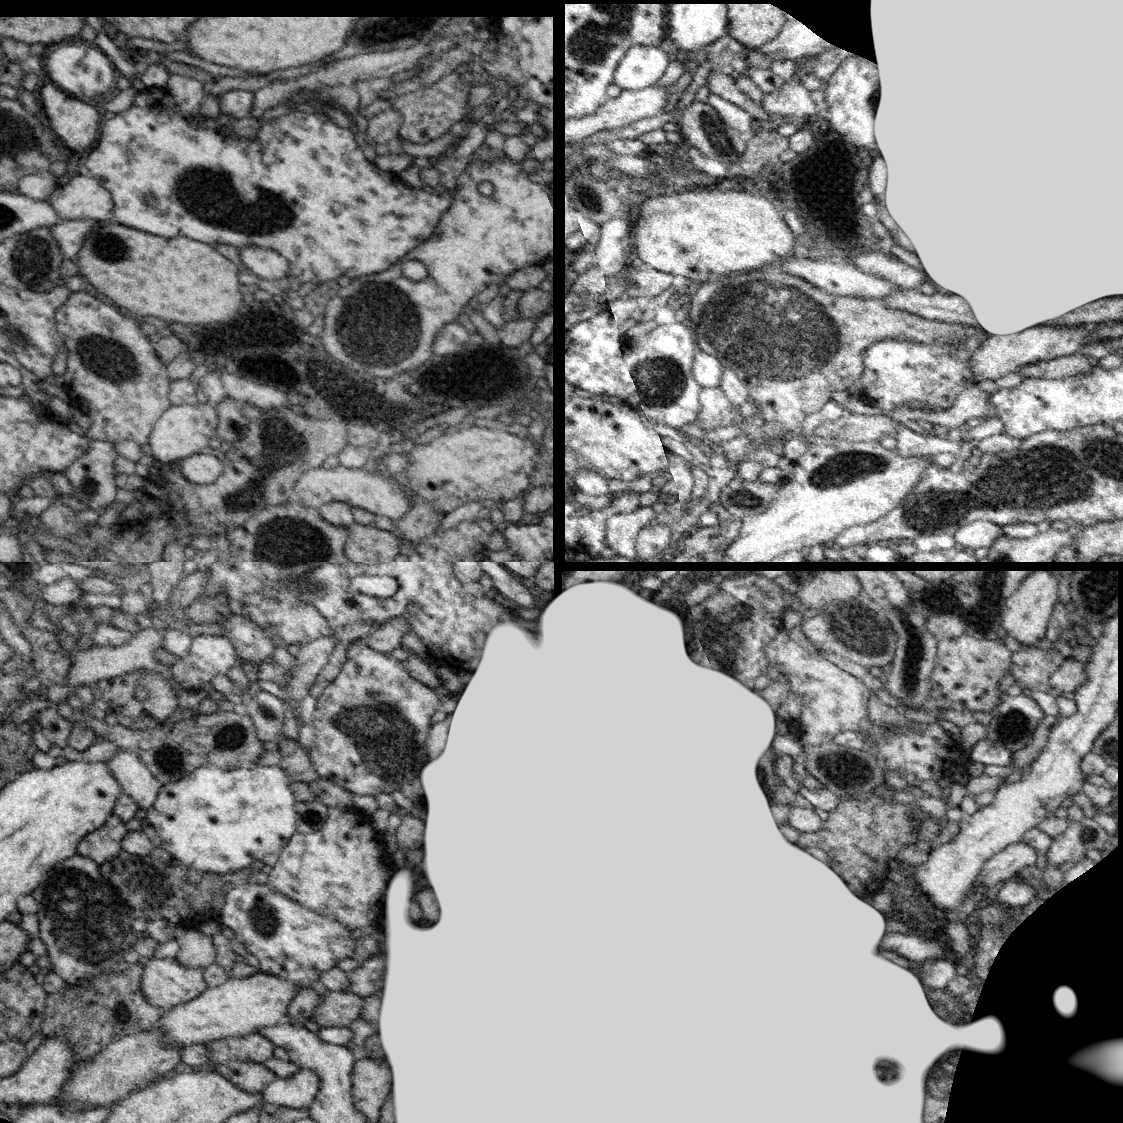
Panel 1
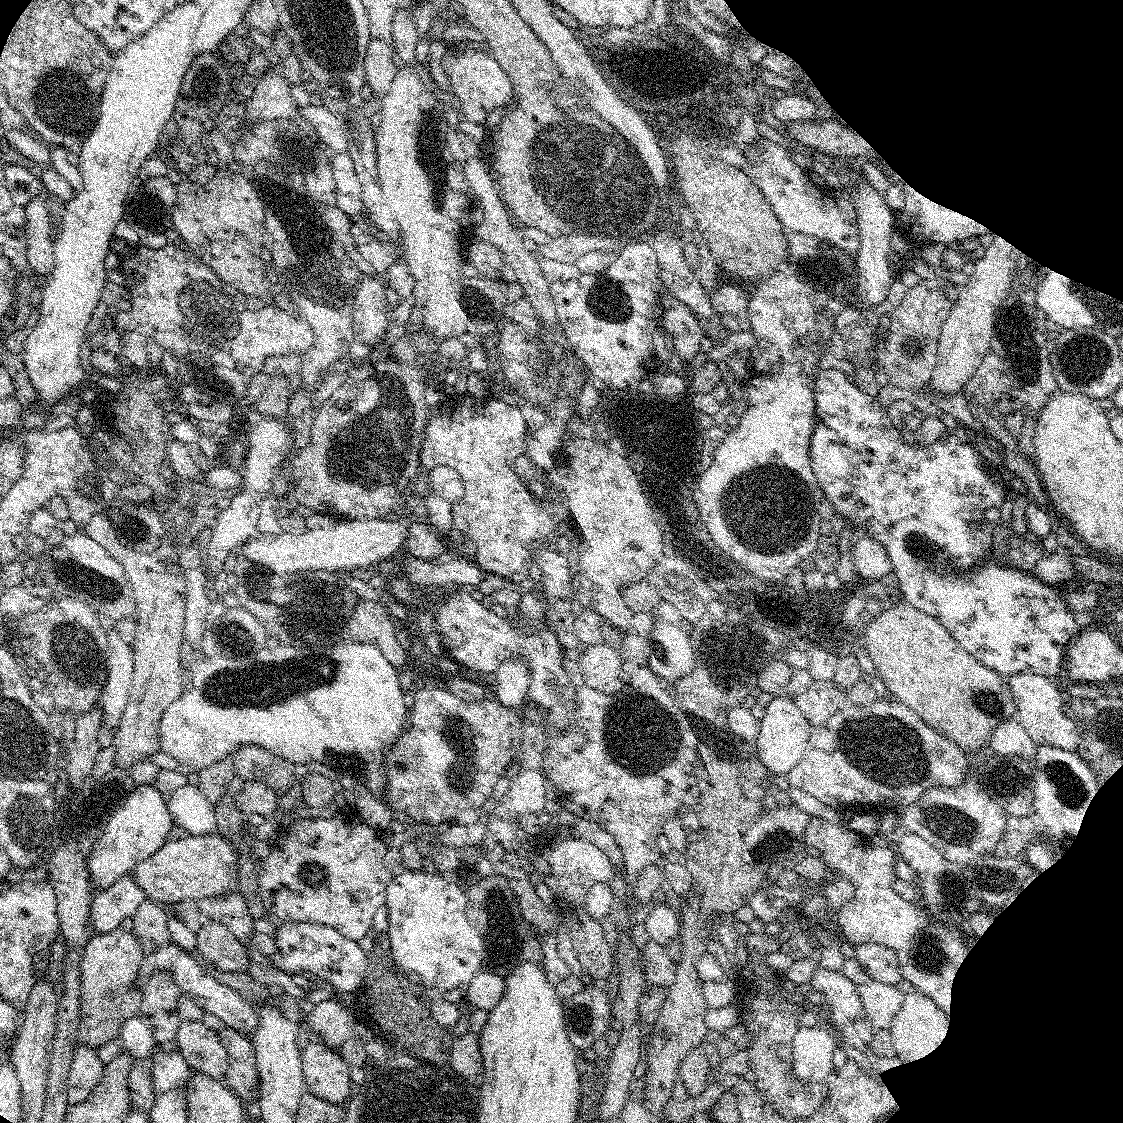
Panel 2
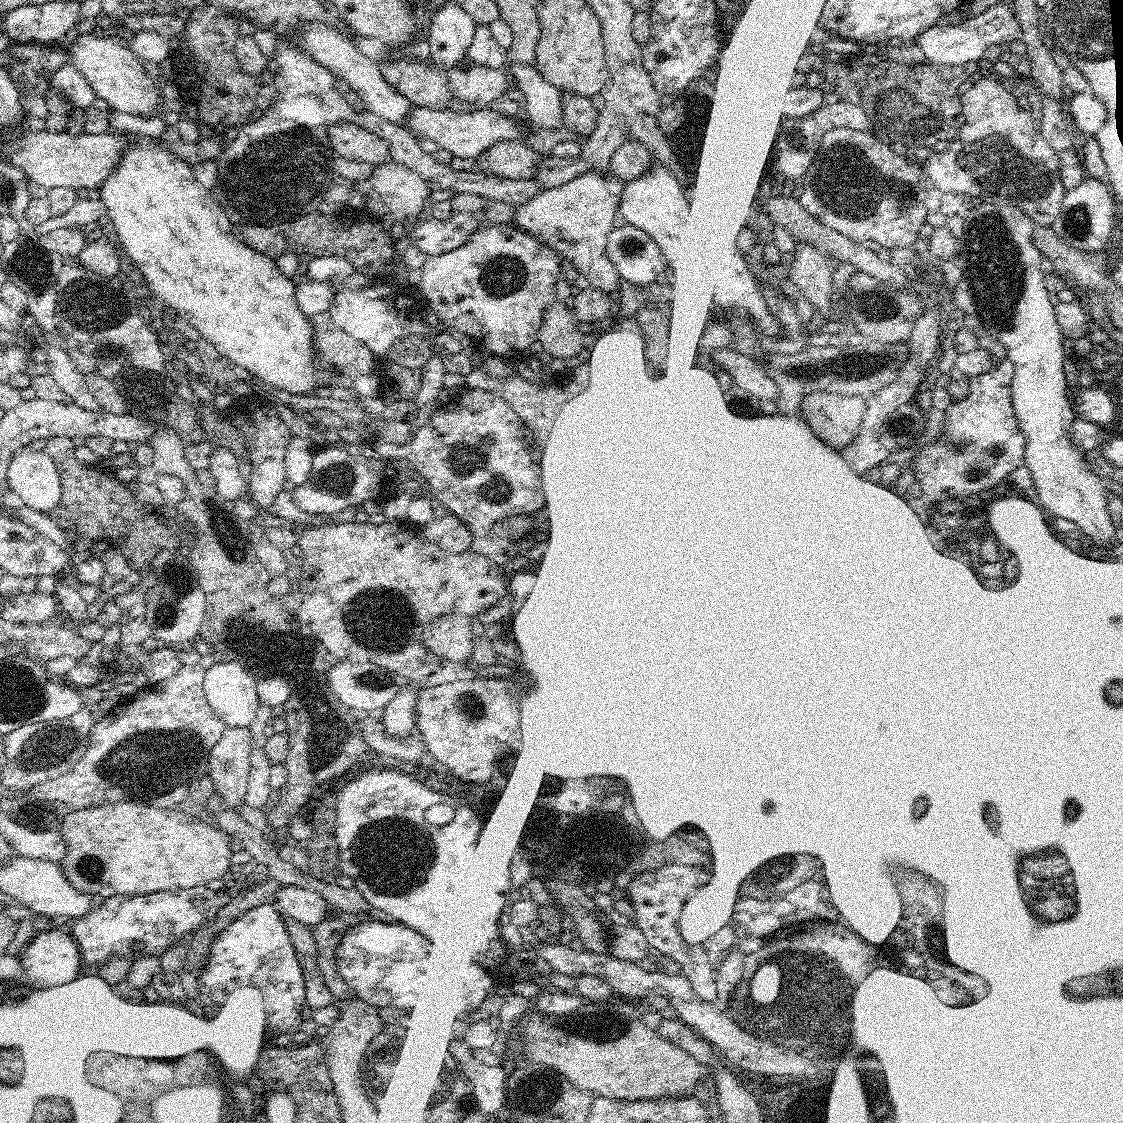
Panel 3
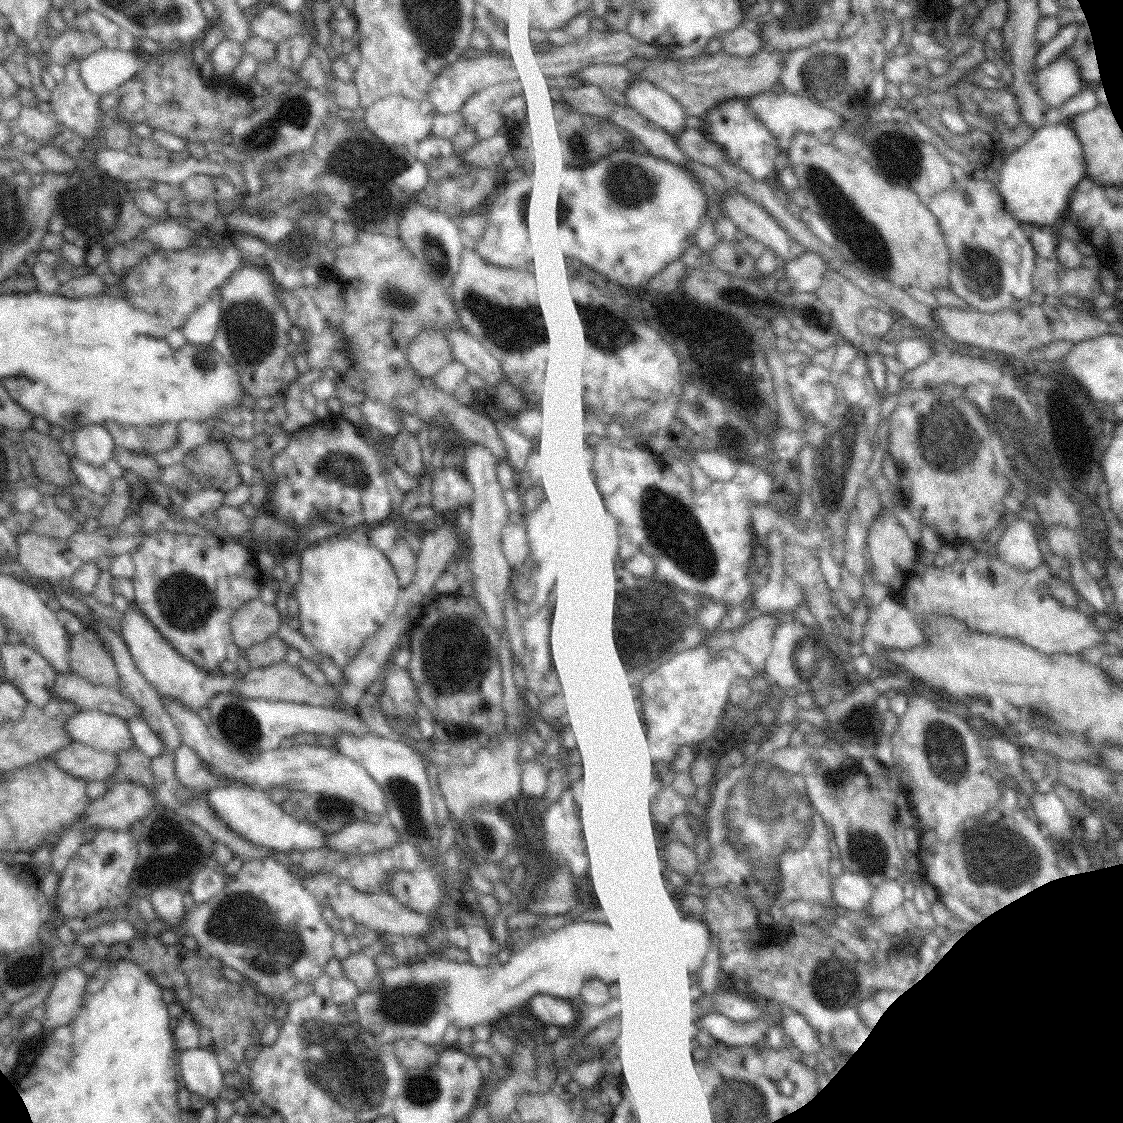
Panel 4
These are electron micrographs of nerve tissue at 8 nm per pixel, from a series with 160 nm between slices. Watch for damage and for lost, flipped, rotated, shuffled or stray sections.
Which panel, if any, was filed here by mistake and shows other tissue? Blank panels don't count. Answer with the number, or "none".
none

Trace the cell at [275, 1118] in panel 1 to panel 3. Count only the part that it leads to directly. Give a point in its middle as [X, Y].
[483, 9]

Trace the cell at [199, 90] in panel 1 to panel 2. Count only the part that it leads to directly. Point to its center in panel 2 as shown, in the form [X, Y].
[1050, 570]

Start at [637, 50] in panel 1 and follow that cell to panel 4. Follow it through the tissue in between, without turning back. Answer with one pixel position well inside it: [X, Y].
[1061, 80]

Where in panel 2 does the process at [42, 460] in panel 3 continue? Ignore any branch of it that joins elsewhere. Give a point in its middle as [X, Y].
[813, 1048]

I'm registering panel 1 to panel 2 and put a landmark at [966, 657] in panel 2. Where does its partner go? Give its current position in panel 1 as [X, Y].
[147, 233]

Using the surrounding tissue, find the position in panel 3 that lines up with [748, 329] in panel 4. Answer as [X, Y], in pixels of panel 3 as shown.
[601, 883]

